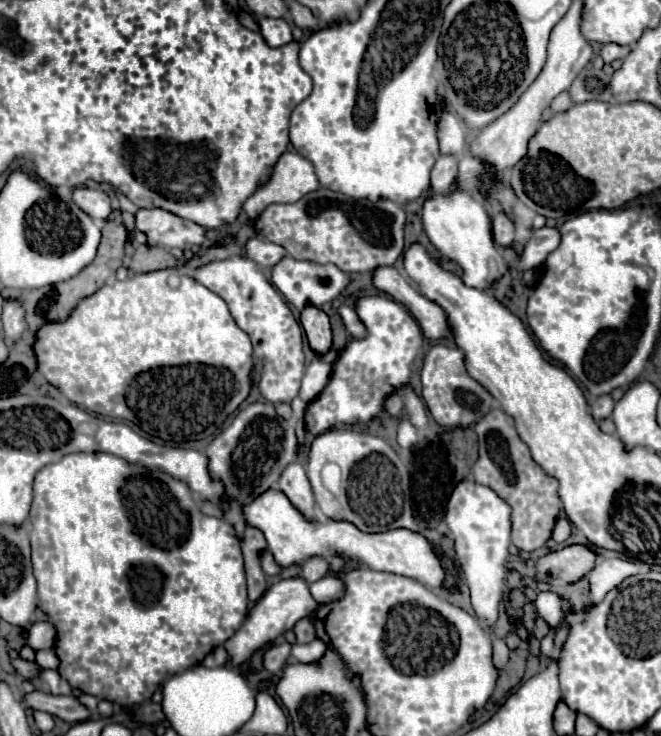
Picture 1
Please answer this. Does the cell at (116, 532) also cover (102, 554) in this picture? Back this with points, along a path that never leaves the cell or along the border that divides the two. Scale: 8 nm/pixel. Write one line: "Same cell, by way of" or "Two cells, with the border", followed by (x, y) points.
Same cell, by way of (106, 540)

